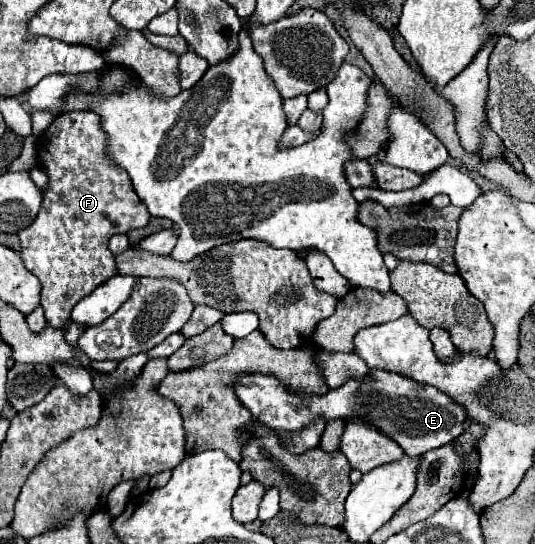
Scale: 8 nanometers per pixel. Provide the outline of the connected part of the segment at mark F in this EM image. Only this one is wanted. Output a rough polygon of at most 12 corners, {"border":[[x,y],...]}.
{"border":[[92,111],[36,137],[50,187],[18,233],[50,327],[150,217]]}

